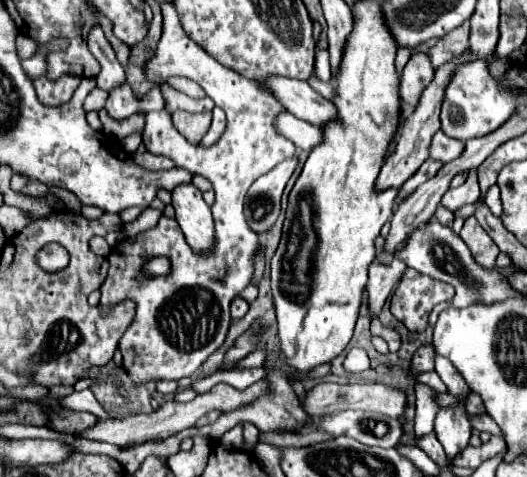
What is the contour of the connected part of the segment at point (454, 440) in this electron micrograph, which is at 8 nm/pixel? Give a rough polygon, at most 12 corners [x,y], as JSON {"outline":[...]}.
{"outline":[[464,399],[440,409],[436,437],[450,461],[472,435]]}

